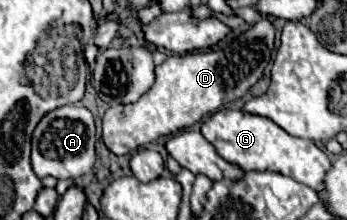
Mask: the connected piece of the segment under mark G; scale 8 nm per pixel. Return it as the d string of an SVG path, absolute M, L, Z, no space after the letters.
M219 110L203 122L201 134L217 148L217 154L223 160L239 166L245 172L281 172L323 194L323 176L331 166L329 156L317 148L315 142L287 134L269 118L245 114L243 110Z

